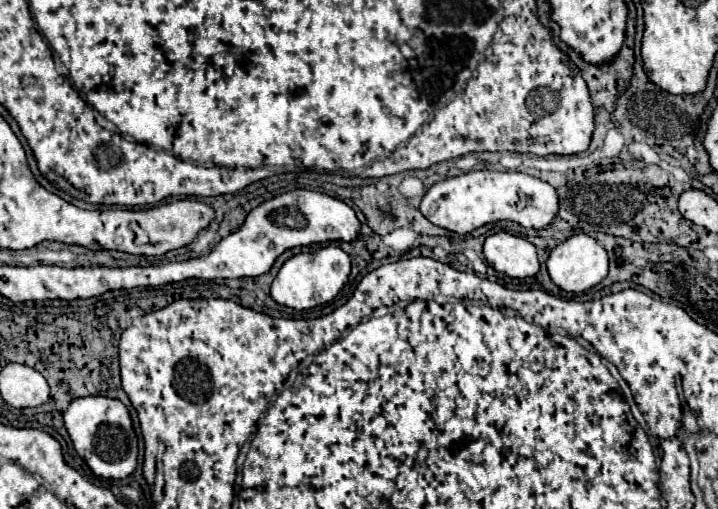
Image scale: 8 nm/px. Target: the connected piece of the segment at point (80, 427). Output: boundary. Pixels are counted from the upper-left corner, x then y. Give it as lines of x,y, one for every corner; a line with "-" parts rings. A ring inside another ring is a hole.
106,396
76,398
64,412
64,428
70,434
76,454
90,466
96,476
122,480
134,472
138,456
138,438
134,434
130,414
120,400

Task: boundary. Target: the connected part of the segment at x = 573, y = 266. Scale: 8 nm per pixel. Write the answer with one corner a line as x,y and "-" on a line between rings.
576,234
558,244
548,256
548,274
556,286
566,292
584,292
608,276
608,256
606,250
590,236

